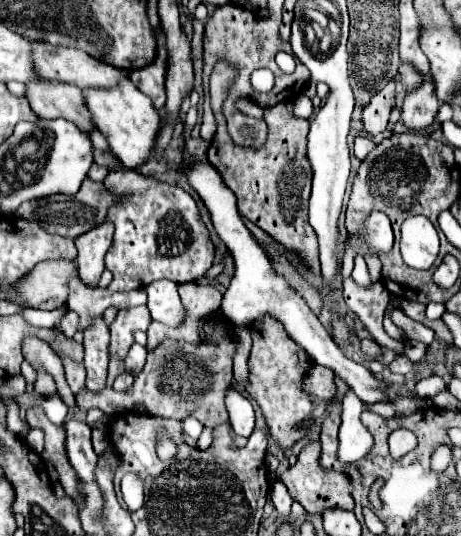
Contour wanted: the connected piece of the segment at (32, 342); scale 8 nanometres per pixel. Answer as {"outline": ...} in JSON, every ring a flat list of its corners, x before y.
{"outline":[[27,337,22,343,22,353,24,359,35,369,43,367,53,379,55,379,55,385,57,385,57,393,59,397,69,405,69,409,75,407,75,395,71,393,71,389,67,387,67,381,65,381,65,373,63,373,63,363,61,359,57,359,57,355,47,349,47,343,41,343,39,339,35,337]]}

